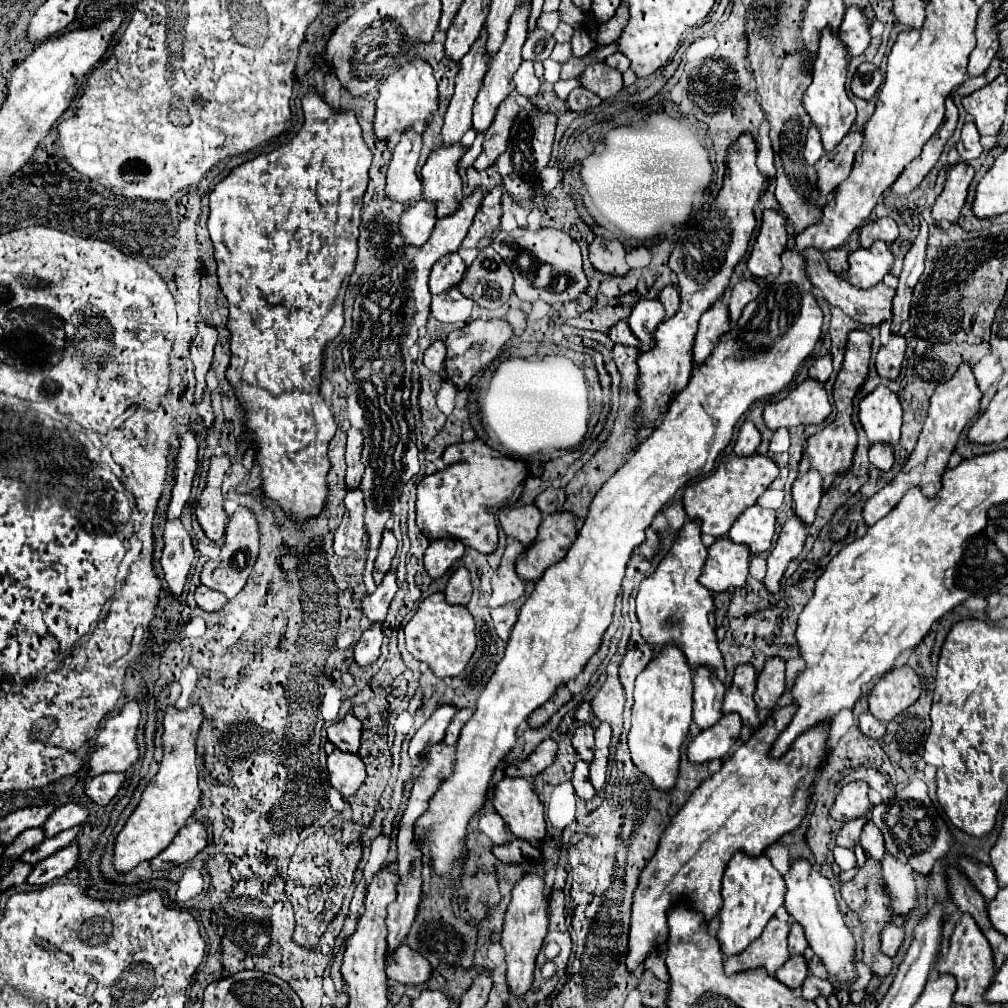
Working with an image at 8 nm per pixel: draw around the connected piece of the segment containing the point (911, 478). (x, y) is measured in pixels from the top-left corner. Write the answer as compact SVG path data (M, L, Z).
M960 365L950 381L936 387L936 391L930 399L930 409L928 409L928 417L924 421L922 433L920 433L918 443L916 443L914 451L910 453L906 465L886 487L882 487L878 493L874 493L864 503L862 517L864 517L864 523L868 527L874 525L876 521L880 521L882 517L886 517L898 505L898 501L904 497L904 493L912 487L920 487L924 497L928 497L928 499L936 497L936 493L940 491L942 473L944 473L946 463L948 463L948 459L954 451L956 441L958 441L962 429L974 419L974 415L980 409L980 397L982 397L982 393L980 393L980 389L976 385L976 379L974 379L974 373L968 365Z

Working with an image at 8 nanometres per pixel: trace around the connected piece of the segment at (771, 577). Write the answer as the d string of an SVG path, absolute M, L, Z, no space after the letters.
M792 515L782 527L776 547L768 555L768 573L764 577L764 585L768 591L776 593L780 589L780 579L782 579L788 563L802 551L806 537L808 537L806 525L802 523L800 517Z

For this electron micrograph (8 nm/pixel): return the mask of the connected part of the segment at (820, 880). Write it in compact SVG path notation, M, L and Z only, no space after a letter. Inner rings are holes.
M798 859L792 863L784 881L786 881L784 907L804 927L804 933L808 937L812 951L820 957L820 961L824 963L828 973L834 977L834 993L838 993L844 983L854 983L858 975L856 975L856 967L854 967L856 965L856 959L854 959L856 941L854 941L852 931L846 927L844 917L838 909L834 889L830 885L830 881L824 875L816 873L814 867L804 859Z

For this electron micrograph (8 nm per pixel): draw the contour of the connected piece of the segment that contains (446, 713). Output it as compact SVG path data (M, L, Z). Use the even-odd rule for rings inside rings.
M440 705L432 713L432 717L416 731L416 735L410 741L410 757L412 759L424 755L424 747L428 743L438 743L444 739L444 731L448 729L454 713L456 713L456 705Z

